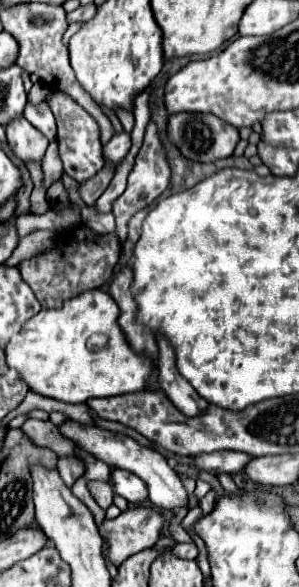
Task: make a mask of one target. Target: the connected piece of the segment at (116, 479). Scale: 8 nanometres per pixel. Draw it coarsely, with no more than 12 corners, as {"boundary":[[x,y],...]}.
{"boundary":[[112,469],[114,493],[130,503],[146,499],[146,485],[138,477]]}

